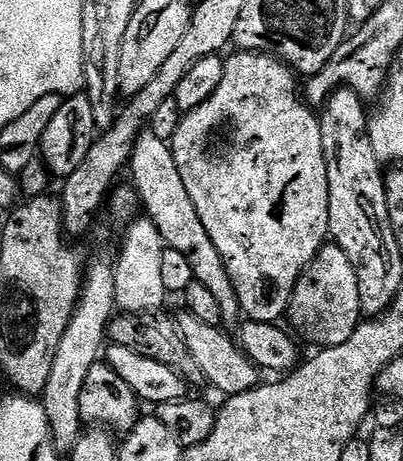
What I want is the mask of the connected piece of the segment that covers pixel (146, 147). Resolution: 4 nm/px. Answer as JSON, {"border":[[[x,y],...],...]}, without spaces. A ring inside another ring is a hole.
{"border":[[[149,132],[140,134],[131,153],[130,174],[130,185],[139,195],[146,217],[150,218],[157,232],[161,232],[164,247],[181,252],[181,256],[189,259],[195,281],[205,284],[205,288],[209,288],[209,292],[213,292],[213,296],[217,299],[224,323],[230,324],[235,321],[238,323],[241,311],[237,292],[233,288],[233,280],[229,280],[225,260],[221,260],[217,244],[209,240],[209,232],[205,232],[205,224],[201,224],[201,216],[197,216],[197,208],[193,208],[193,200],[189,200],[189,192],[185,189],[185,182],[181,180],[181,172],[177,172],[177,164],[173,160],[170,145],[157,140],[157,136]]]}

